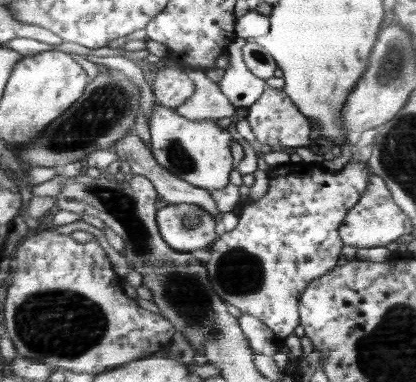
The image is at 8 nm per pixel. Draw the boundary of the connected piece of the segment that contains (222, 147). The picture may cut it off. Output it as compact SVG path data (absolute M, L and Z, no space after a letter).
M91 54L85 57L96 65L104 65L110 70L120 70L140 89L140 107L144 115L150 115L149 129L152 147L149 150L164 169L208 191L222 189L229 184L232 176L232 155L230 155L232 137L228 135L228 131L222 131L220 127L216 127L216 119L192 121L180 116L171 107L155 104L152 87L145 81L143 70L124 55L98 57Z

